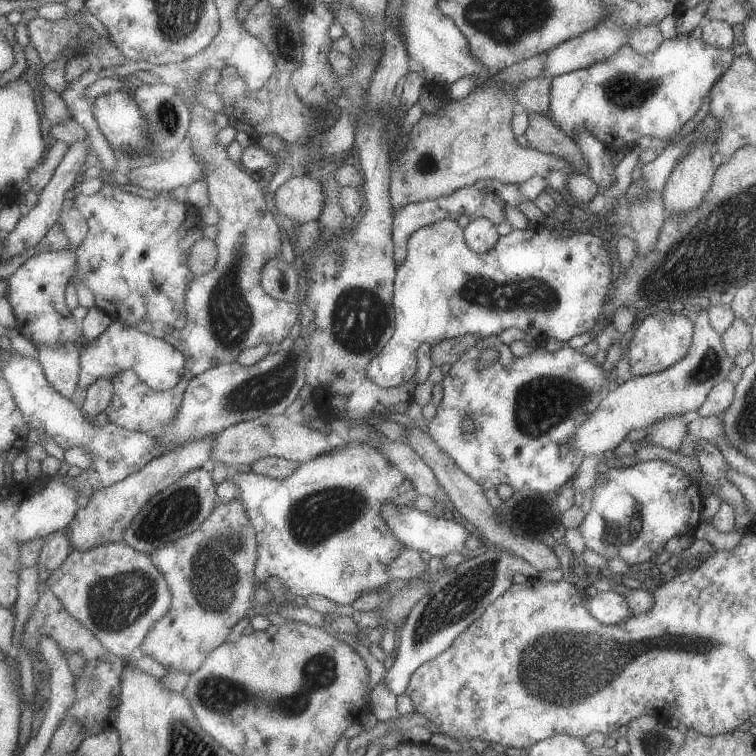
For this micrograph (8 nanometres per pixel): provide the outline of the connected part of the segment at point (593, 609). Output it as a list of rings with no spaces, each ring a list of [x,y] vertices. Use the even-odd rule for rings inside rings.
[[[590,592],[584,600],[587,612],[604,625],[621,624],[631,616],[625,598],[616,592]]]

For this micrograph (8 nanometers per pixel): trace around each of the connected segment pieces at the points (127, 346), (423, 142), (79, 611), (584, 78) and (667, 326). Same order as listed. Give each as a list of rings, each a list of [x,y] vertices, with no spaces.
[[[113,320],[109,326],[104,326],[101,334],[86,342],[80,351],[82,370],[79,387],[83,390],[89,390],[99,378],[113,380],[121,373],[134,370],[151,388],[164,391],[177,386],[186,372],[187,359],[183,352],[161,338],[139,332],[135,326],[127,326],[121,320]]]
[[[547,51],[515,62],[491,75],[469,96],[451,99],[449,106],[433,116],[421,116],[405,141],[405,152],[390,164],[395,216],[409,204],[449,196],[479,180],[518,185],[534,176],[546,179],[553,170],[564,175],[574,173],[571,166],[557,156],[520,147],[511,131],[511,115],[518,109],[513,90],[519,82],[543,76],[545,56]]]
[[[127,541],[121,542],[103,542],[99,546],[95,546],[93,550],[72,550],[72,553],[67,557],[67,560],[63,563],[63,566],[55,569],[55,572],[49,574],[49,578],[46,580],[49,584],[49,588],[57,594],[57,598],[63,601],[63,604],[67,607],[67,610],[75,617],[78,618],[107,648],[110,652],[119,656],[119,658],[129,662],[137,655],[141,653],[141,645],[145,642],[149,630],[155,626],[155,622],[159,622],[165,614],[169,613],[171,604],[173,603],[173,594],[171,594],[171,589],[165,574],[162,570],[159,570],[158,566],[155,566],[153,560],[151,560],[151,555],[149,553],[139,552],[134,546],[131,546]]]
[[[676,33],[662,40],[657,50],[649,54],[639,54],[629,45],[621,46],[615,54],[601,62],[553,77],[549,118],[569,138],[573,138],[579,130],[587,130],[611,151],[623,152],[631,144],[636,144],[641,136],[671,142],[685,122],[691,120],[700,109],[703,98],[708,96],[711,86],[729,68],[733,56],[730,48],[715,48],[690,34]]]
[[[681,310],[675,313],[655,312],[643,318],[643,321],[639,322],[639,326],[634,330],[626,349],[627,354],[624,355],[629,360],[631,376],[657,373],[681,360],[691,346],[693,325],[693,317],[685,312],[681,314]]]

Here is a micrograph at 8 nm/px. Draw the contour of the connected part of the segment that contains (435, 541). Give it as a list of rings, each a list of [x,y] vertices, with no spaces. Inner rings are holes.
[[[389,501],[387,504],[383,504],[383,520],[391,526],[393,534],[399,538],[399,542],[403,542],[405,548],[426,551],[435,558],[445,558],[449,554],[471,555],[465,540],[474,533],[469,534],[465,526],[451,520],[449,515],[438,518],[435,514],[420,512],[417,509],[399,506],[399,504]]]

